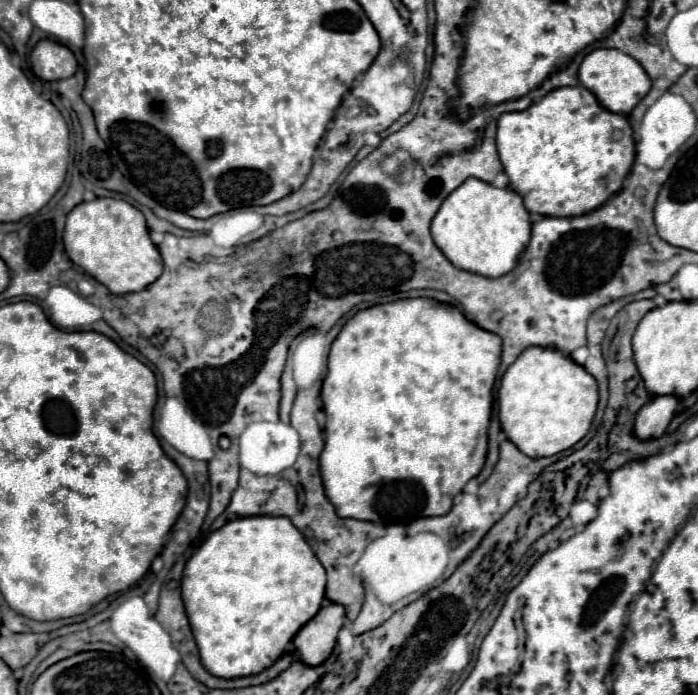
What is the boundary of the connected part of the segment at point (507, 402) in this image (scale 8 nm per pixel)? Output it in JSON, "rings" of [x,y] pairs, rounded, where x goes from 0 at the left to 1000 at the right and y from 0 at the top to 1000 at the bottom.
{"rings":[[[754,501],[719,541],[713,558],[716,610],[728,633],[754,656],[794,656],[819,645],[845,619],[857,581],[857,553],[817,512],[797,501]]]}

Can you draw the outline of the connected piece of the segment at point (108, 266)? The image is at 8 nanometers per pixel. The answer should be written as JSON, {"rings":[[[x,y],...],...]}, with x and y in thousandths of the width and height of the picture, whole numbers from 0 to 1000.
{"rings":[[[138,285],[112,294],[95,314],[92,357],[106,380],[149,409],[160,423],[201,420],[232,391],[232,371],[212,340],[206,308],[169,285]]]}

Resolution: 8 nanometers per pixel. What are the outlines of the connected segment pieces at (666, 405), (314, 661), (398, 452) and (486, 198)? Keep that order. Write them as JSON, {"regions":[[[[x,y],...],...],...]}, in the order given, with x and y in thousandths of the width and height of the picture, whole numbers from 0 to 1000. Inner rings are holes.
{"regions":[[[[937,570],[917,593],[911,596],[911,610],[908,610],[908,624],[917,633],[931,633],[943,630],[954,622],[960,604],[966,601],[971,587],[971,573],[968,570]]],[[[467,869],[458,881],[430,904],[421,915],[421,929],[430,938],[430,950],[441,958],[461,955],[481,927],[481,915],[496,892],[490,869]]],[[[582,429],[582,432],[530,440],[513,446],[504,455],[504,460],[493,466],[487,483],[481,483],[481,489],[476,492],[476,504],[470,512],[470,538],[458,561],[458,573],[464,581],[461,587],[467,593],[467,613],[464,613],[467,639],[458,653],[458,682],[461,682],[467,714],[479,725],[487,745],[527,748],[550,757],[562,757],[562,754],[582,757],[599,745],[633,742],[648,731],[650,717],[662,708],[665,696],[688,679],[696,662],[699,610],[705,593],[705,555],[716,527],[716,506],[719,506],[719,489],[713,481],[691,475],[679,463],[668,460],[653,440],[633,437],[622,429]]],[[[670,256],[633,291],[616,331],[625,354],[653,386],[713,400],[739,383],[742,368],[756,354],[759,308],[748,296],[742,276]]]]}

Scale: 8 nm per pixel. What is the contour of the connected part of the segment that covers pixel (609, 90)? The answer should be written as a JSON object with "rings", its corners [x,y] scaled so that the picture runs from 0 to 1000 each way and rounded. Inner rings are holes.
{"rings":[[[857,69],[837,81],[831,98],[828,98],[828,115],[837,121],[857,147],[883,164],[903,164],[903,158],[928,135],[931,129],[931,112],[923,104],[923,98],[900,78],[880,72],[880,69]]]}

